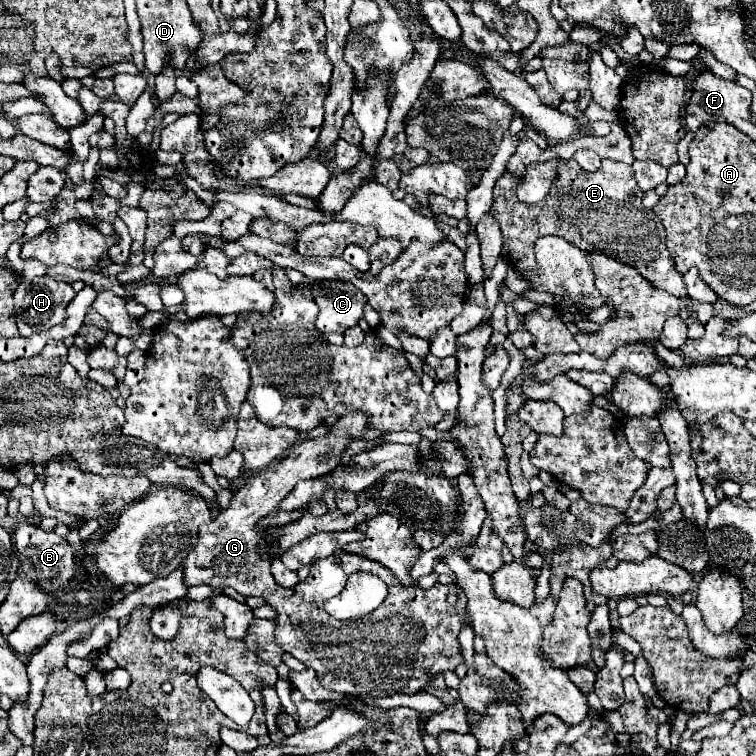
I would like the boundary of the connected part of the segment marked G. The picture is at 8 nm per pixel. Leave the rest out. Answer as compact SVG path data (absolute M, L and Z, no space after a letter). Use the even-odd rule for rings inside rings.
M349 413L331 427L329 435L297 443L285 459L273 461L269 469L249 477L233 495L229 509L221 511L211 523L201 525L197 543L183 563L185 583L189 587L207 583L219 589L233 587L245 597L263 597L265 603L277 611L277 645L303 661L305 667L315 669L317 679L325 689L361 697L389 697L395 693L415 695L423 691L435 675L455 671L455 667L463 661L457 641L463 621L455 613L455 607L447 605L447 595L451 591L457 593L457 587L435 583L431 589L421 589L417 585L409 585L409 589L405 589L405 585L401 585L387 567L341 549L333 557L315 561L303 583L297 583L293 589L281 589L269 571L269 557L265 557L265 533L259 529L259 521L277 509L299 481L331 473L337 467L337 457L341 457L353 439L375 441L381 435L383 433L365 429L365 417L361 417L361 413ZM359 569L381 577L389 585L389 593L393 593L393 597L405 597L405 609L401 609L401 613L405 613L405 617L413 617L413 621L421 621L421 641L417 641L417 645L405 645L405 641L401 641L401 633L397 633L397 625L393 625L393 613L389 613L389 609L381 609L381 613L373 611L361 621L337 621L323 609L323 603L337 595L347 577Z

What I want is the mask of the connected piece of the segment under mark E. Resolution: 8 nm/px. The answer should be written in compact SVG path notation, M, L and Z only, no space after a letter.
M559 159L557 179L545 201L537 205L521 203L515 195L517 185L519 177L505 171L495 187L493 215L497 217L505 237L505 247L509 251L507 261L519 273L533 269L533 245L539 237L559 235L583 251L606 253L625 265L635 267L657 289L663 289L681 299L689 297L683 275L675 269L671 253L667 251L661 217L655 211L643 207L643 191L635 181L631 165L605 159L601 171L585 173L579 169L575 159Z

